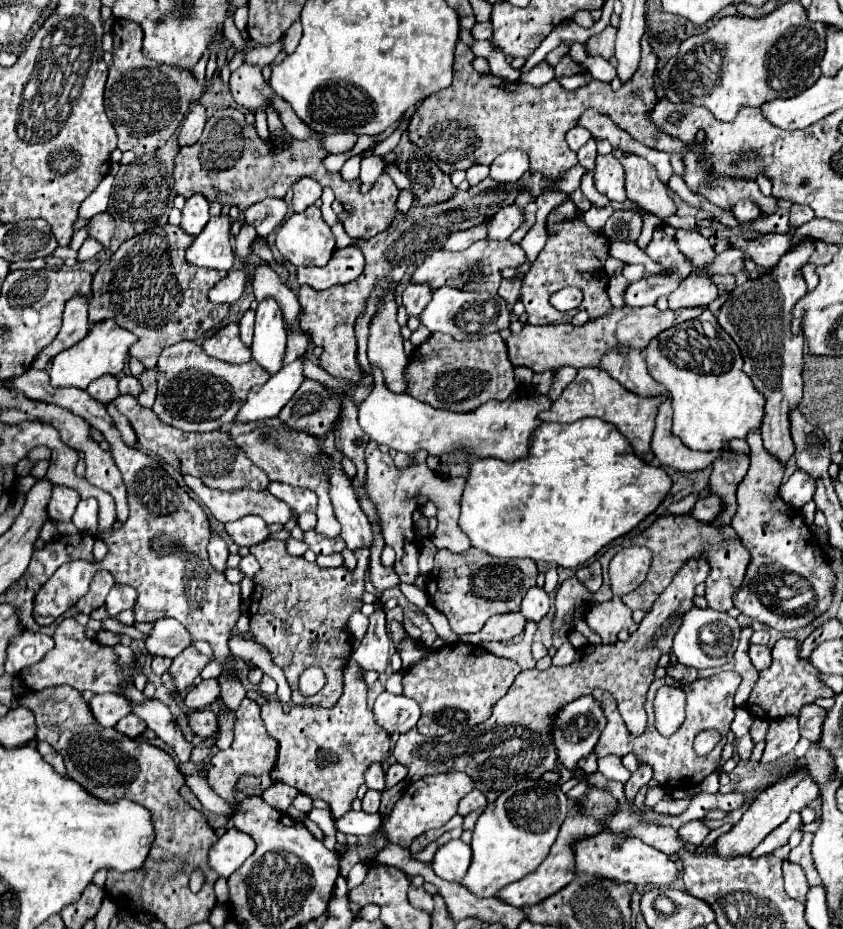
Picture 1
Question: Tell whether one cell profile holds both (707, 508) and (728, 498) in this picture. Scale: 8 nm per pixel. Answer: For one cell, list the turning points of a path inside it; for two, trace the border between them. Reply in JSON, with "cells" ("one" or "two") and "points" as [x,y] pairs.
{"cells":"two","points":[[711,495],[721,496],[722,501],[725,503],[725,511],[722,511],[712,522]]}

